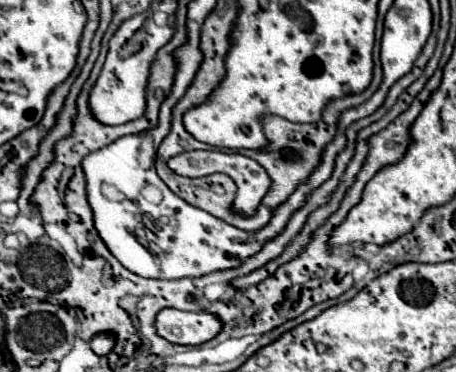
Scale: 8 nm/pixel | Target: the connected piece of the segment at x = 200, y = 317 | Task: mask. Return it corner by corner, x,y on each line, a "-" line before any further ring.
163,309
157,313
155,329
157,335
169,343
201,345
221,333
223,321
211,311
187,313
179,309

